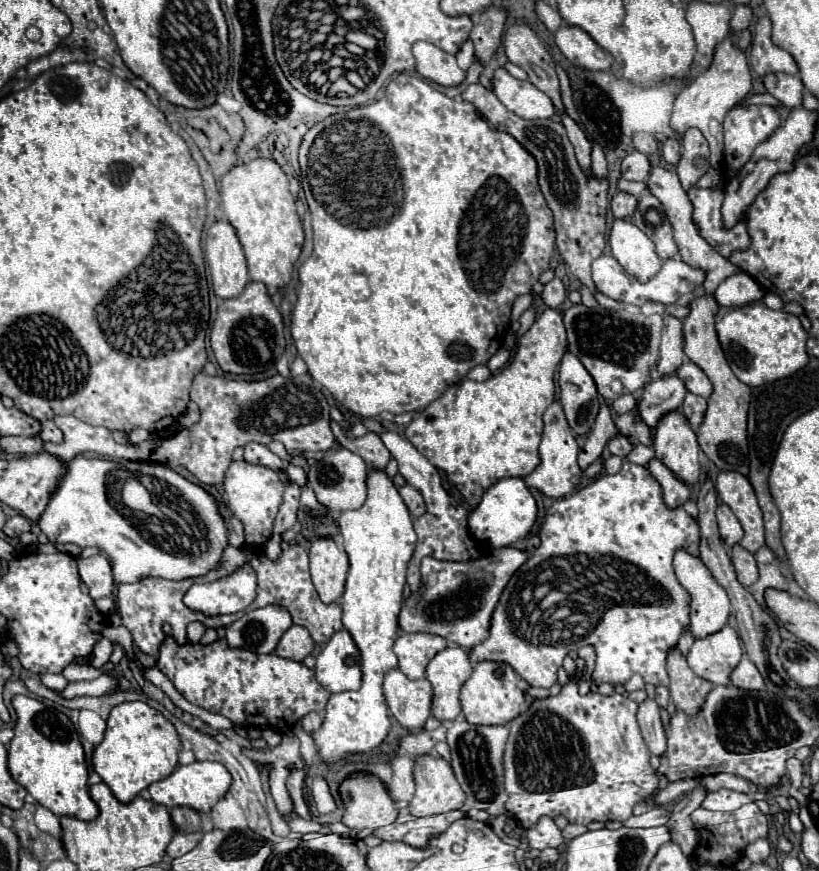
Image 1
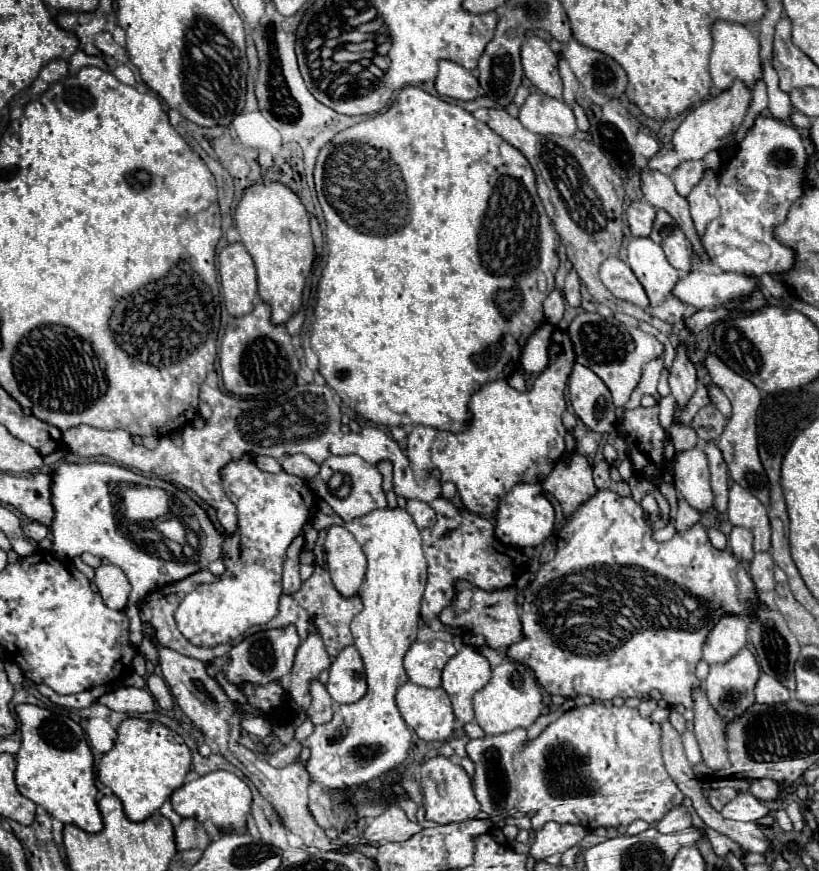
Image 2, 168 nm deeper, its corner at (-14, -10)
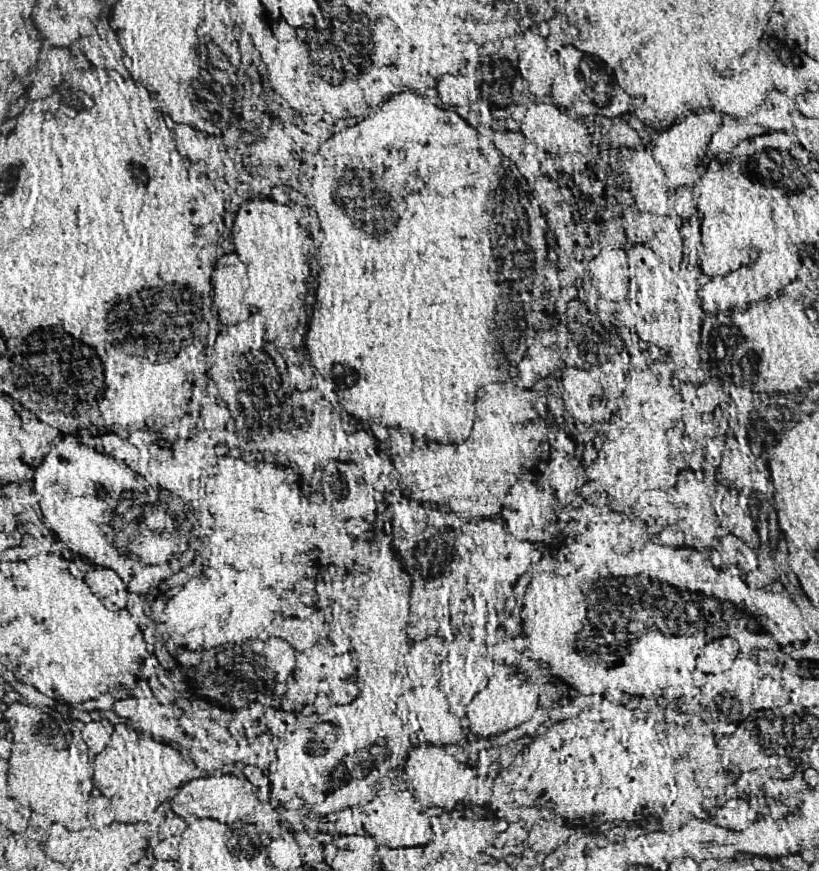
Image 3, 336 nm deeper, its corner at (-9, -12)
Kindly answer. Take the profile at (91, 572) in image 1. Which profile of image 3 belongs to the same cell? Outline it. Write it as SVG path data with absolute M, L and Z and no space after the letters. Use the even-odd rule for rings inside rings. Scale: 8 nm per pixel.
M95 567L85 575L87 587L97 595L97 599L109 609L109 611L121 611L125 609L125 585L121 579L103 567Z

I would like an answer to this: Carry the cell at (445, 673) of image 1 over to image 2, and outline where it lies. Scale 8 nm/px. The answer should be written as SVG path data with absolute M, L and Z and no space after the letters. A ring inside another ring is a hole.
M464 645L442 671L442 687L452 701L454 715L460 723L474 721L472 697L490 681L490 663L484 655Z

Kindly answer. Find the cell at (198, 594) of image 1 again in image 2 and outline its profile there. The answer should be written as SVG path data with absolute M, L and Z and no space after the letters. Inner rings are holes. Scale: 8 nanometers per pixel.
M240 459L228 463L222 473L222 487L232 503L238 507L238 553L232 557L232 537L224 543L226 573L218 583L198 585L188 593L178 611L176 623L180 633L194 645L214 647L218 643L230 643L252 625L268 623L278 609L278 597L282 595L282 563L286 549L316 511L314 493L300 477L282 473L264 473L254 463Z

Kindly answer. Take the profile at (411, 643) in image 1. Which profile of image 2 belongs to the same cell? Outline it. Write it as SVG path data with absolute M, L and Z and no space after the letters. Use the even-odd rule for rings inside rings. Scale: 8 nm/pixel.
M416 641L404 657L404 667L414 685L440 687L440 675L456 647L450 641Z

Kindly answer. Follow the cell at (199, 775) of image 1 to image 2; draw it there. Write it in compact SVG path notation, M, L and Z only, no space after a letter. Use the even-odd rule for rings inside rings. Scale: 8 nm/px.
M212 771L208 775L202 775L196 781L178 787L170 797L170 803L180 817L194 817L200 823L210 819L216 823L216 827L230 831L244 831L244 823L250 813L250 801L250 787L230 771Z

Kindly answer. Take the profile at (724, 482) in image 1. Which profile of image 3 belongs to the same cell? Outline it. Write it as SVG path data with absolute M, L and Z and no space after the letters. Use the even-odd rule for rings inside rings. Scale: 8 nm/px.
M719 487L715 501L713 501L713 507L715 507L715 513L719 517L721 529L725 533L733 533L739 539L743 539L751 549L757 549L759 539L757 539L755 523L749 515L747 499L743 495L739 495L731 487Z

